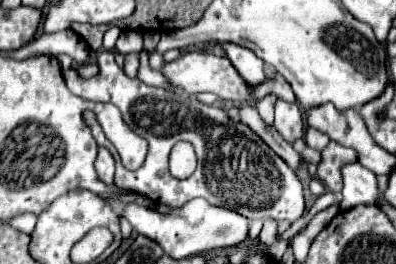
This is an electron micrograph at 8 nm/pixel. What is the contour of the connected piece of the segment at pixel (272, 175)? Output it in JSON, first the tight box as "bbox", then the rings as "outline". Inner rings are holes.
{"bbox":[63,52,303,222],"outline":[[[101,52],[97,56],[97,66],[99,72],[93,78],[81,78],[74,69],[63,71],[67,88],[85,100],[115,104],[121,110],[127,126],[149,142],[145,164],[139,170],[129,172],[123,168],[117,150],[105,138],[105,134],[95,130],[95,142],[105,146],[117,162],[115,184],[119,188],[139,192],[153,202],[169,206],[171,210],[181,208],[189,200],[201,196],[209,204],[235,210],[249,220],[273,218],[295,222],[303,214],[303,186],[297,174],[247,124],[233,122],[225,110],[201,104],[195,96],[147,86],[137,78],[127,78],[123,68],[115,64],[113,52]],[[179,140],[191,142],[197,152],[197,170],[193,176],[189,176],[189,180],[177,180],[169,174],[169,152]]]}

